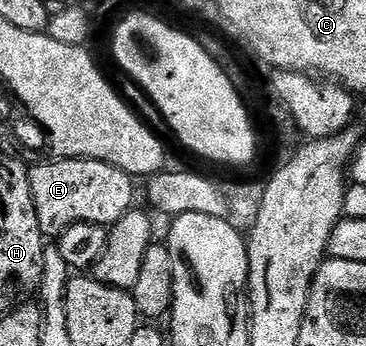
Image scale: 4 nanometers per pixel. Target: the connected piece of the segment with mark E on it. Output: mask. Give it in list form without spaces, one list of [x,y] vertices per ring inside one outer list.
[[[56,158],[52,162],[40,162],[30,169],[30,188],[34,192],[34,208],[38,208],[38,224],[45,239],[56,240],[66,228],[83,222],[97,222],[111,228],[126,212],[133,209],[136,186],[133,175],[127,174],[109,162],[93,158]]]

